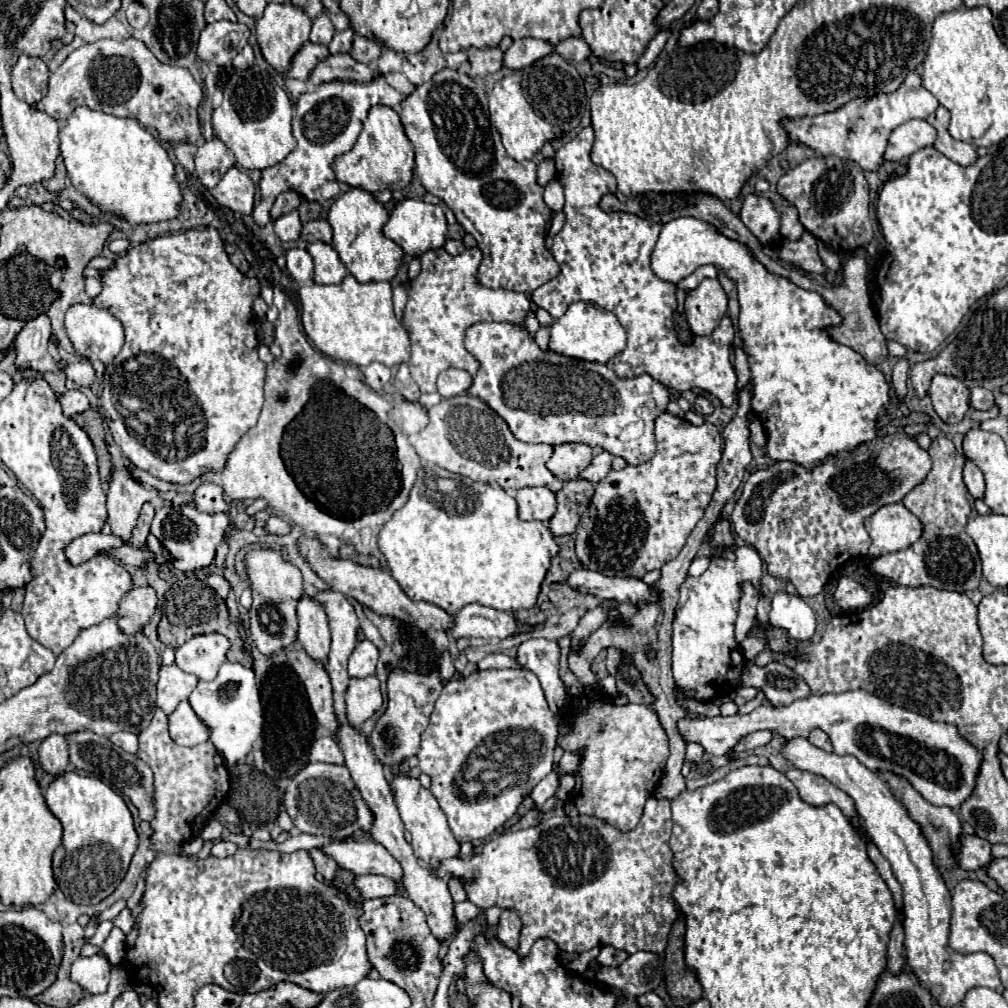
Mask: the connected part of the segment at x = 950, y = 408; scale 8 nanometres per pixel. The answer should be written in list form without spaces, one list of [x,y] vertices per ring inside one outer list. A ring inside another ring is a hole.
[[[936,374],[932,378],[928,396],[932,398],[936,414],[946,424],[960,424],[970,408],[970,390],[962,380],[954,376]]]

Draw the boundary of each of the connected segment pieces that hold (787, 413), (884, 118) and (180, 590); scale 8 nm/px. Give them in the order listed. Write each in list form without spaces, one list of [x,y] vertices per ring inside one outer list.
[[[676,218],[662,226],[660,238],[652,252],[652,270],[658,278],[678,284],[704,264],[712,264],[726,272],[726,276],[736,284],[740,302],[738,336],[744,342],[744,352],[752,372],[750,406],[752,412],[764,420],[768,434],[766,456],[774,462],[796,462],[812,472],[828,456],[850,452],[860,444],[874,440],[878,436],[876,420],[884,416],[886,408],[890,406],[890,384],[878,368],[870,366],[858,352],[838,344],[828,334],[830,326],[842,324],[842,316],[818,292],[804,290],[788,278],[766,270],[766,266],[754,258],[744,242],[726,238],[714,224],[696,218]]]
[[[910,72],[896,92],[876,94],[870,98],[854,98],[836,112],[826,112],[814,118],[806,116],[796,120],[784,120],[782,126],[788,130],[788,138],[794,144],[808,146],[822,156],[852,160],[862,170],[878,170],[884,162],[882,154],[886,150],[890,132],[912,118],[928,118],[932,112],[936,112],[936,108],[938,100],[922,86],[918,72]]]
[[[196,576],[178,578],[174,582],[172,590],[168,590],[168,594],[166,594],[166,604],[162,606],[162,620],[158,626],[158,638],[168,646],[178,648],[194,636],[214,634],[214,632],[218,632],[230,640],[230,644],[232,644],[228,650],[230,662],[240,662],[244,668],[252,666],[252,658],[244,652],[242,638],[238,634],[238,628],[232,624],[232,620],[228,616],[228,608],[224,604],[224,600]]]

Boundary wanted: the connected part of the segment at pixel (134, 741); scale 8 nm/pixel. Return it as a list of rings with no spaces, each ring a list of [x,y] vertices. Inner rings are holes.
[[[116,732],[110,736],[110,740],[112,740],[112,744],[116,744],[118,748],[122,748],[130,754],[138,752],[138,736],[132,732]]]

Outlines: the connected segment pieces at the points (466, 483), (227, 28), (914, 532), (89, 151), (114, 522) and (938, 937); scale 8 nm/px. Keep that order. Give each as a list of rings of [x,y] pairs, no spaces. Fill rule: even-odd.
[[[424,466],[418,470],[418,478],[410,490],[408,502],[392,514],[378,534],[378,548],[384,554],[388,568],[400,588],[412,600],[430,602],[448,614],[456,614],[464,604],[482,604],[504,612],[516,612],[532,608],[540,592],[540,584],[548,572],[550,560],[558,554],[558,544],[546,524],[518,520],[516,500],[502,488],[472,482],[470,478],[450,474],[444,468]],[[438,478],[452,478],[454,492],[444,494],[438,490]]]
[[[220,20],[216,24],[206,24],[206,28],[200,34],[196,52],[198,58],[206,62],[226,66],[238,54],[240,46],[246,42],[248,42],[248,32],[242,28],[242,24]]]
[[[886,504],[864,522],[872,538],[872,556],[906,550],[922,536],[920,520],[902,504]]]
[[[78,106],[60,128],[60,150],[72,186],[102,210],[124,216],[132,224],[176,218],[182,194],[174,180],[174,164],[162,144],[136,118],[116,118]]]
[[[112,468],[110,482],[108,482],[108,524],[112,534],[120,536],[122,540],[130,540],[132,528],[140,514],[144,502],[152,500],[152,492],[142,488],[132,476],[118,472]]]
[[[806,738],[788,740],[782,754],[796,768],[828,778],[836,788],[840,788],[854,800],[856,812],[864,824],[866,834],[890,862],[892,872],[904,890],[906,964],[918,976],[920,984],[932,990],[936,1002],[940,1006],[956,1006],[964,1000],[964,994],[976,986],[986,986],[996,992],[1002,992],[1004,986],[998,978],[998,968],[992,956],[984,952],[960,954],[948,946],[952,916],[950,892],[934,862],[932,848],[922,836],[920,826],[908,816],[908,810],[900,804],[900,800],[896,800],[896,796],[880,780],[880,776],[868,772],[868,768],[864,768],[864,764],[860,764],[858,758],[838,756],[834,752],[826,754],[824,750],[812,746]]]

